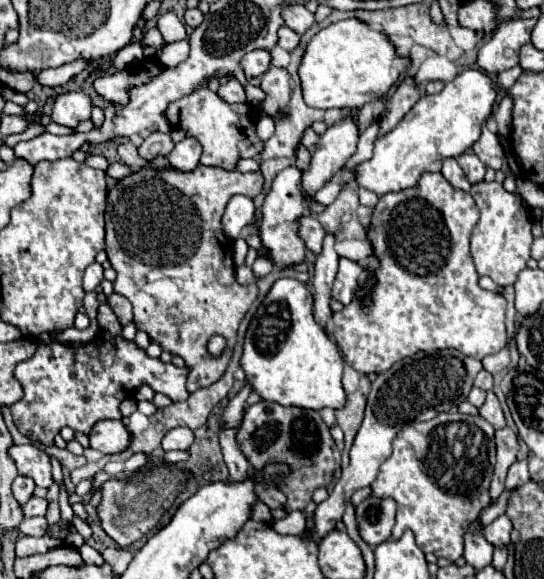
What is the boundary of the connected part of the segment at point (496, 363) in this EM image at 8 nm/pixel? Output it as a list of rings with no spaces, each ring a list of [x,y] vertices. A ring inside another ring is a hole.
[[[506,347],[504,351],[498,351],[498,353],[488,355],[488,357],[484,357],[484,359],[482,359],[482,365],[484,365],[484,369],[486,369],[488,373],[498,373],[498,371],[502,371],[508,363],[510,363],[508,347]]]

